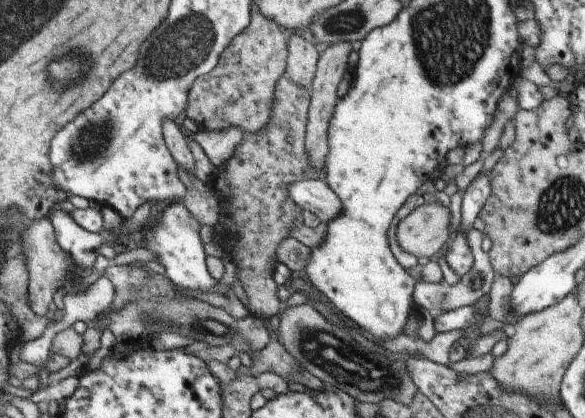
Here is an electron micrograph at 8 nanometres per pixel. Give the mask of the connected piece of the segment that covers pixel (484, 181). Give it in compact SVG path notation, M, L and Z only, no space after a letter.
M479 174L470 182L464 192L463 199L461 199L461 229L464 231L464 235L467 235L468 231L472 229L472 225L485 205L490 191L490 175Z

